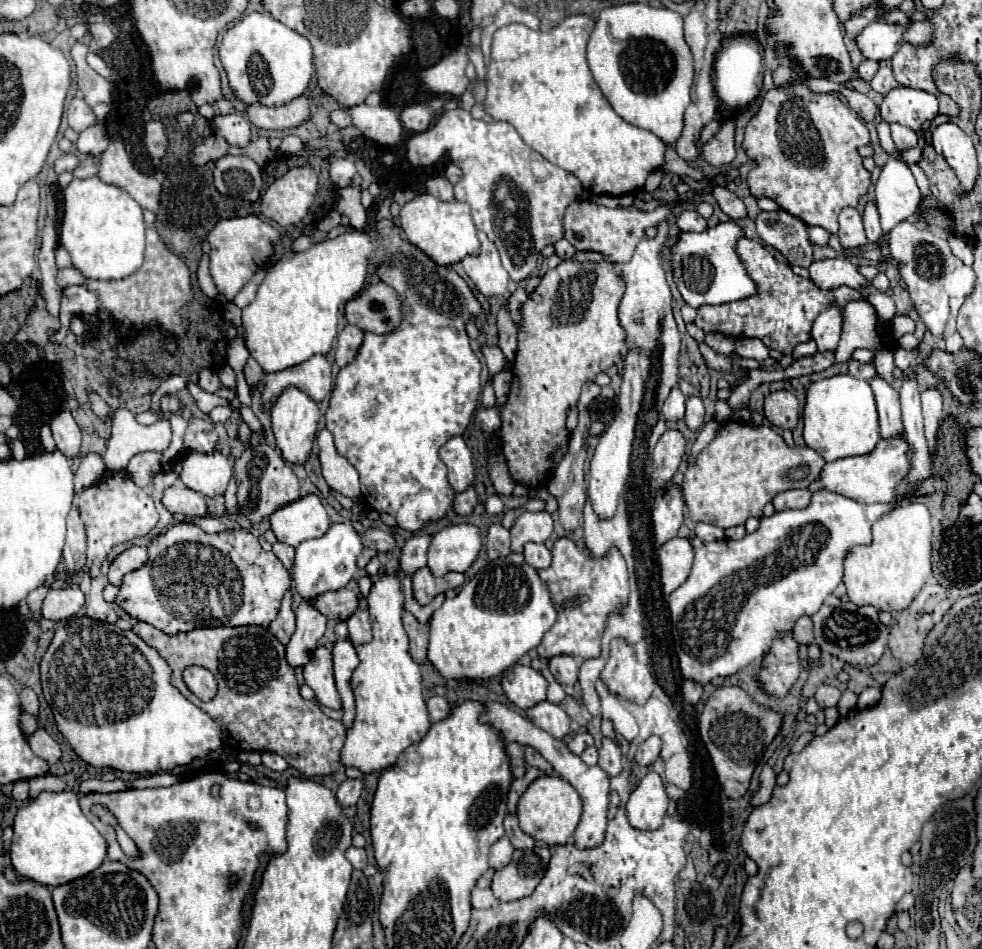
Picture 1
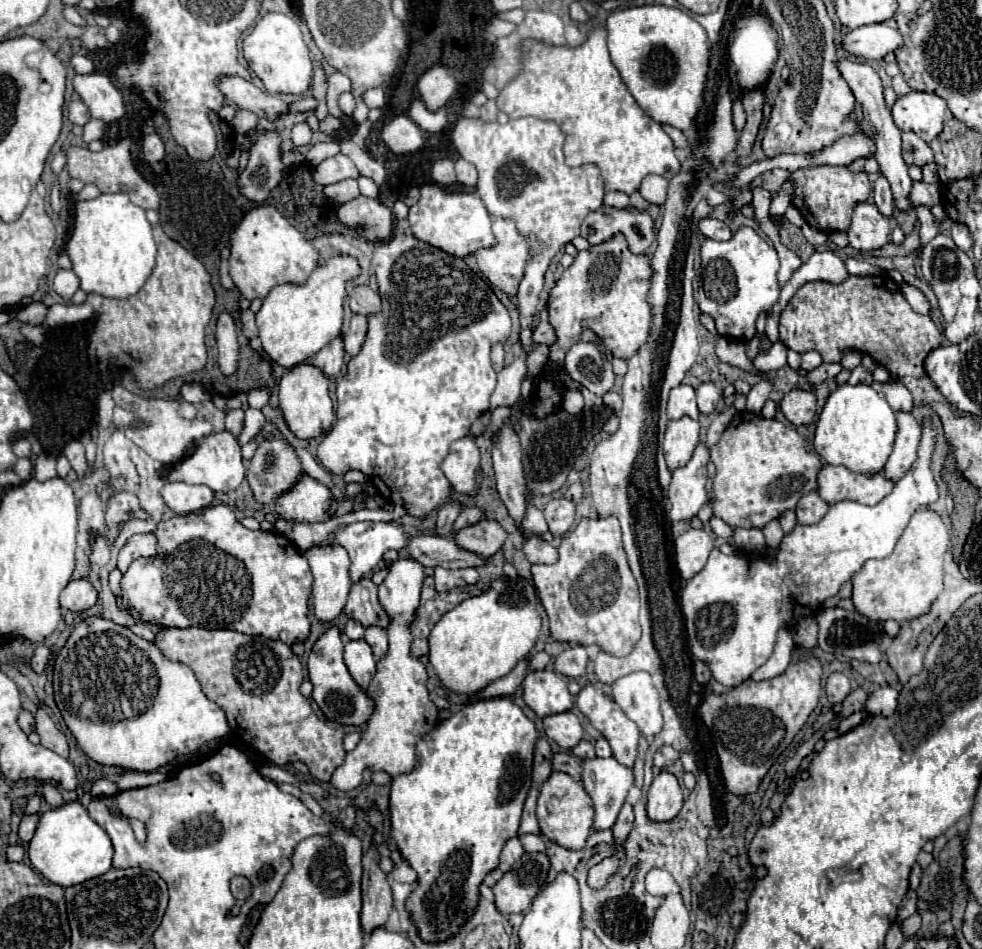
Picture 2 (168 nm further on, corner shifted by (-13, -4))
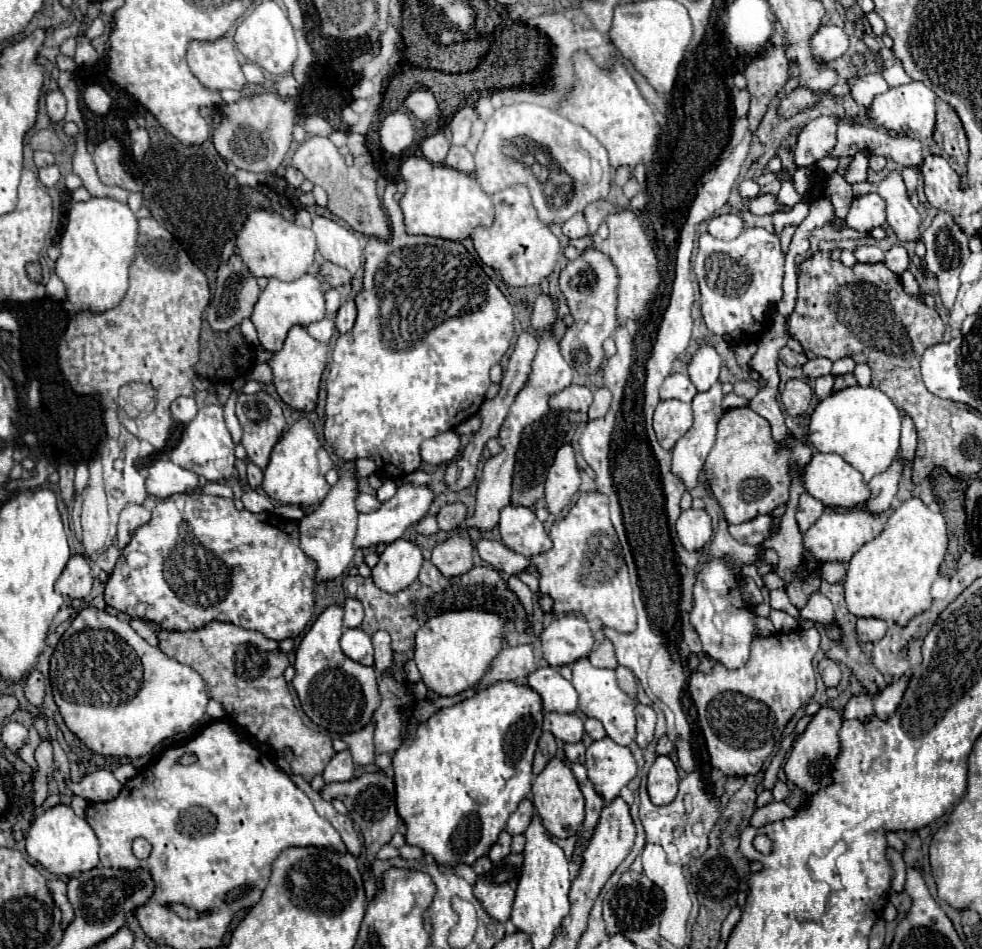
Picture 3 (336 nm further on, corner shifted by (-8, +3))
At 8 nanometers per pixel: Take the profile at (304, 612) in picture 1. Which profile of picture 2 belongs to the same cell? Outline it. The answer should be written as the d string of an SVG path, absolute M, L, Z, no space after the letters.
M324 546L306 550L306 558L314 574L314 616L320 622L332 622L342 614L352 584L348 576L348 554L340 546Z

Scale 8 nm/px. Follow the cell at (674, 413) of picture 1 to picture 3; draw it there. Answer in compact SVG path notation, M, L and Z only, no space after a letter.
M673 373L669 375L663 385L661 385L661 399L679 399L683 403L691 403L691 399L695 397L697 389L691 383L689 375L681 375L681 373Z

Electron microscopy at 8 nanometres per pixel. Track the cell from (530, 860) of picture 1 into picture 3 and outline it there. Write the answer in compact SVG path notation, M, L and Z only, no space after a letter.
M507 855L491 871L477 877L473 895L479 899L483 909L499 923L507 923L511 905L517 889L517 877L521 875L523 855Z

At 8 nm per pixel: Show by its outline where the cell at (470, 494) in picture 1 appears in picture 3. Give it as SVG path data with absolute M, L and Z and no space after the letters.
M451 503L451 505L445 505L439 513L437 513L437 525L441 531L451 531L451 529L457 529L459 525L463 525L467 517L467 509L463 503Z

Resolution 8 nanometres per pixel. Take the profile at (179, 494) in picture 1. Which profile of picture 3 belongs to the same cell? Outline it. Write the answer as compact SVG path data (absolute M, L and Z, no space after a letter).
M155 459L149 465L149 477L145 481L147 493L157 499L165 499L177 493L191 493L199 485L199 479L193 471L175 465L169 459Z

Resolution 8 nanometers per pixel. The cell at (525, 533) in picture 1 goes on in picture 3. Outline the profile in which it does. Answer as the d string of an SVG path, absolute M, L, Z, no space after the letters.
M563 443L555 453L545 481L547 511L559 513L565 509L571 503L573 495L579 491L579 483L581 475L575 461L575 449L571 443Z

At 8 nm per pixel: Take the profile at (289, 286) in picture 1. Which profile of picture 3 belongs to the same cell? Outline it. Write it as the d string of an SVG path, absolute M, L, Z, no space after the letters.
M307 273L301 279L291 281L291 283L285 283L279 279L269 279L267 287L259 295L251 321L259 333L259 343L265 349L277 353L287 337L287 331L293 325L309 325L313 321L319 321L323 315L325 315L325 301L323 301L323 291L319 287L319 279L311 273Z

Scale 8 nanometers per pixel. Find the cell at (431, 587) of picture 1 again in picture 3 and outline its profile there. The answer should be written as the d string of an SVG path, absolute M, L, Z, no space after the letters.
M463 527L453 537L433 547L431 563L445 577L455 577L455 575L467 573L473 567L473 549L475 549L475 543L469 539L467 529Z

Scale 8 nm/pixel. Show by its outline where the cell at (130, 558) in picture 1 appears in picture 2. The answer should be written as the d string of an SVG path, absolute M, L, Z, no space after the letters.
M138 534L128 540L128 544L118 554L118 570L124 574L128 566L138 558L152 558L156 556L156 538L154 534Z

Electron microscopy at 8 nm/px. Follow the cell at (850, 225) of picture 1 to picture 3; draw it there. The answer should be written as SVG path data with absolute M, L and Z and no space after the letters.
M867 193L855 197L851 209L847 213L847 225L859 233L867 233L873 227L881 227L885 223L885 201L877 193Z

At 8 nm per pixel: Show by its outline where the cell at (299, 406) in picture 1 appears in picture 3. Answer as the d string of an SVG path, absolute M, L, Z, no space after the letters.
M293 325L287 333L287 339L283 343L283 349L275 353L275 357L269 361L273 369L273 383L277 387L279 397L293 409L299 411L313 411L317 405L317 391L319 391L319 381L323 375L327 363L327 345L313 339L305 327Z

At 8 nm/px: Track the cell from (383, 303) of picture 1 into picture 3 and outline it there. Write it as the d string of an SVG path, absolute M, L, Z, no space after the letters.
M325 261L325 263L319 267L319 273L321 273L323 279L325 279L329 285L333 285L333 287L339 287L339 285L345 285L345 283L351 281L351 275L349 275L343 267L333 265L333 263L329 263L329 261Z

